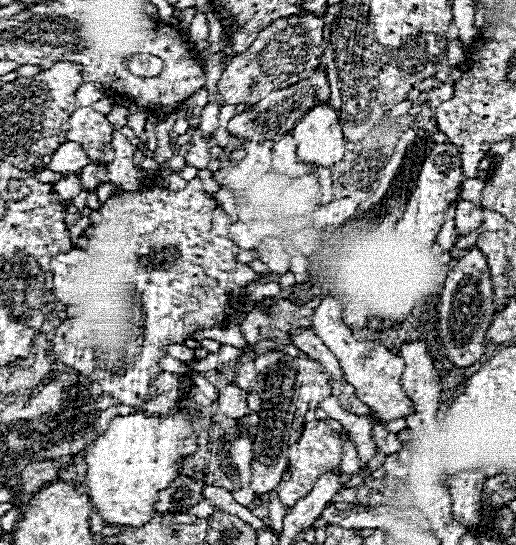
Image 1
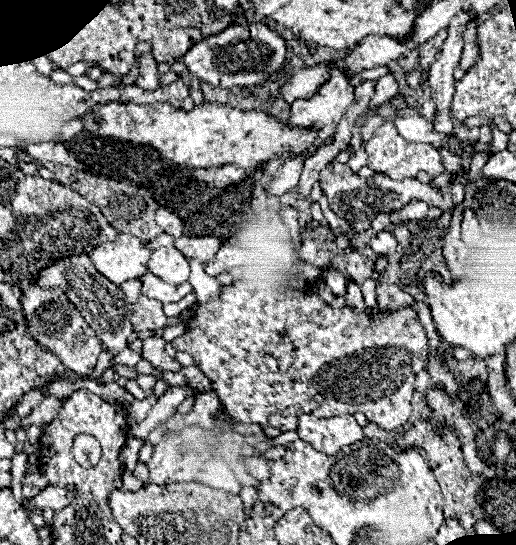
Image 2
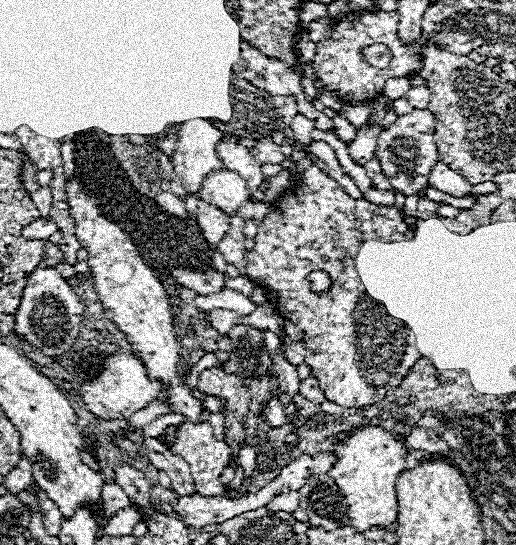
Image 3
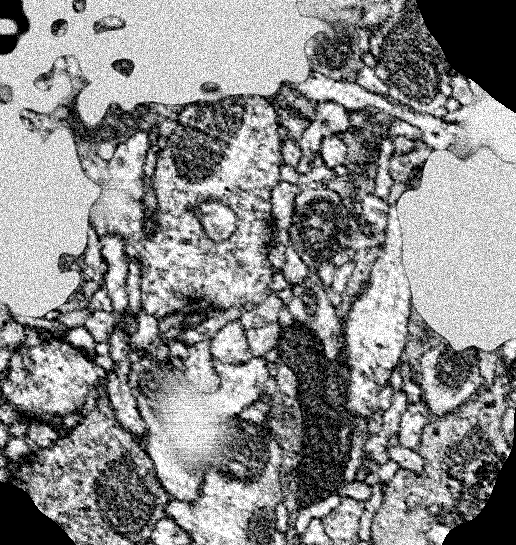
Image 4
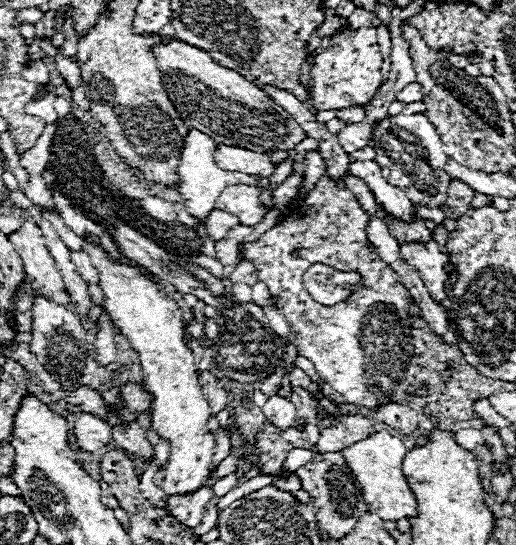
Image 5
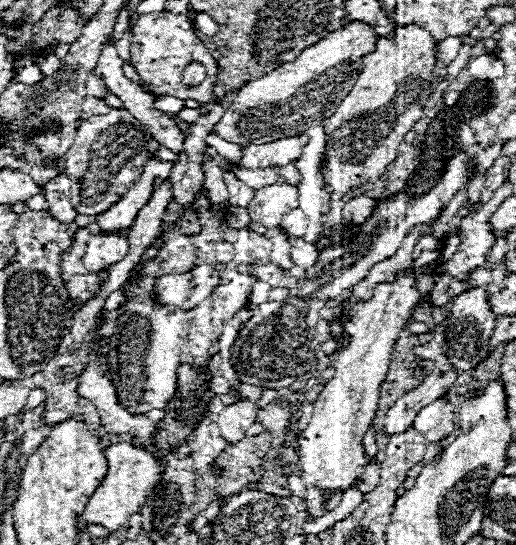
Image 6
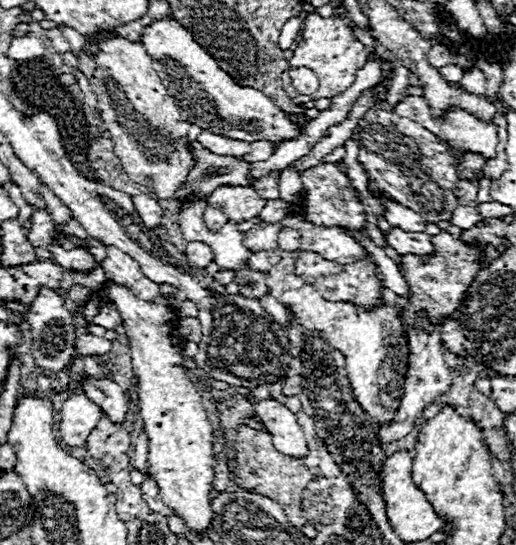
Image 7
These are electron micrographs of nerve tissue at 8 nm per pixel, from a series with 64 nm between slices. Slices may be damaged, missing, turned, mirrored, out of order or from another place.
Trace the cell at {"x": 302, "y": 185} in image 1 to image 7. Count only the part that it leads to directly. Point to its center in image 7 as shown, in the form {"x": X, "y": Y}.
{"x": 243, "y": 204}

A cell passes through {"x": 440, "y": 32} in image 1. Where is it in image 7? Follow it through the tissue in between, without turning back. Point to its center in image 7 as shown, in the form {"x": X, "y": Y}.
{"x": 152, "y": 139}

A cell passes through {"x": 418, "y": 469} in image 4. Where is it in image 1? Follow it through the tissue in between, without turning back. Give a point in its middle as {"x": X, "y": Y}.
{"x": 468, "y": 217}

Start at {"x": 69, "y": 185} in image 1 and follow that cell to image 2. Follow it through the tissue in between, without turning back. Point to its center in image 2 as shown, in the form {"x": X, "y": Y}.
{"x": 257, "y": 466}

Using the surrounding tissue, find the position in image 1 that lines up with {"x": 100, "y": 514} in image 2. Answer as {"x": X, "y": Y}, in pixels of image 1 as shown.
{"x": 74, "y": 48}

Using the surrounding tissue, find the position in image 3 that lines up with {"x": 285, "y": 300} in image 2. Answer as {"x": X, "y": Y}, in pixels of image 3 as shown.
{"x": 291, "y": 292}

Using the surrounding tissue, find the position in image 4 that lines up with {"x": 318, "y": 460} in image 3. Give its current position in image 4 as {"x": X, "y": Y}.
{"x": 320, "y": 86}

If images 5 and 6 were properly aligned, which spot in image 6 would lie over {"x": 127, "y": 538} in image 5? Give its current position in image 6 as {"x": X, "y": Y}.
{"x": 391, "y": 524}

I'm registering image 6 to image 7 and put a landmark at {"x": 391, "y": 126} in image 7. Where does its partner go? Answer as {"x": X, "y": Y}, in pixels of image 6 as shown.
{"x": 115, "y": 123}

